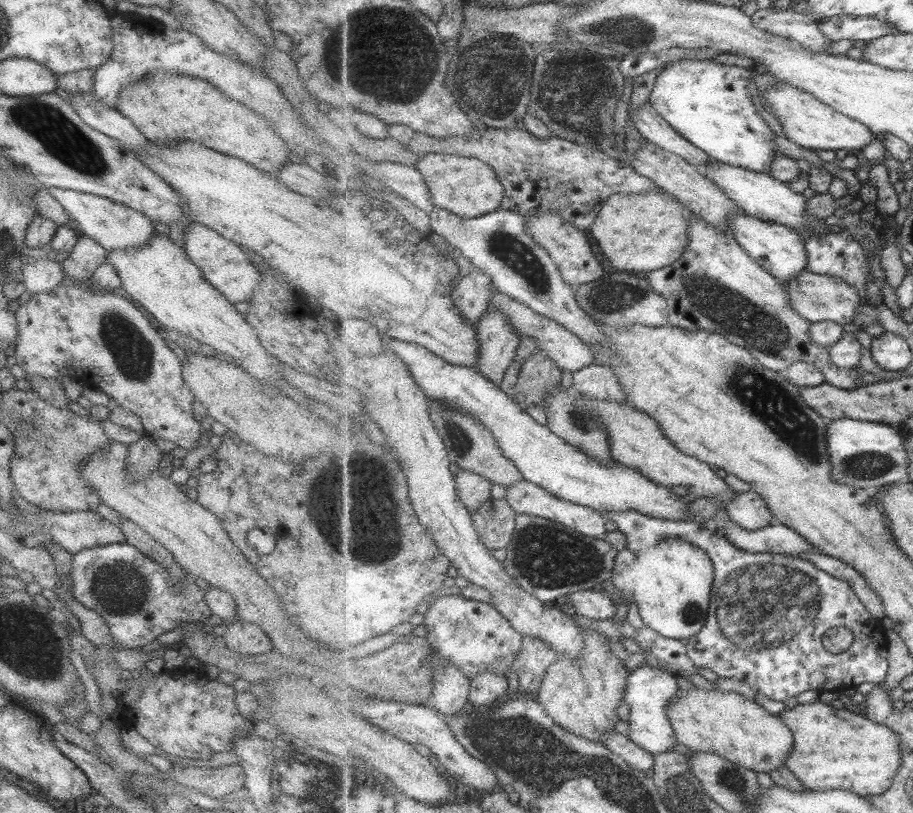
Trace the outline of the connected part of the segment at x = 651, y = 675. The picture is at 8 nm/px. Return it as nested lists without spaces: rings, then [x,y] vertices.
[[[641,664],[628,676],[628,687],[625,688],[624,702],[630,709],[628,717],[628,737],[643,750],[658,755],[671,751],[678,738],[668,717],[668,704],[677,696],[679,684],[672,673],[661,667]]]

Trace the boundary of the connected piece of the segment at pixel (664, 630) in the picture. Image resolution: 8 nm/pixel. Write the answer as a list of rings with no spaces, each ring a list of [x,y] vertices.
[[[667,538],[645,548],[637,557],[639,574],[635,598],[645,626],[665,638],[689,639],[708,623],[711,592],[715,582],[715,568],[711,557],[683,538]]]

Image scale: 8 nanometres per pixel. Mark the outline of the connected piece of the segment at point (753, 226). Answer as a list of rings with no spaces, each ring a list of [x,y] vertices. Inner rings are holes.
[[[735,214],[728,222],[728,230],[740,245],[777,280],[787,282],[799,275],[809,264],[807,248],[803,236],[785,225],[743,214]]]

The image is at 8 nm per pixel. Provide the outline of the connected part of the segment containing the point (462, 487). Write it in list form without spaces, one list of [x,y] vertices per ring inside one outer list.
[[[459,469],[456,473],[456,482],[461,502],[466,504],[471,512],[481,508],[481,505],[491,499],[493,484],[475,472]]]

